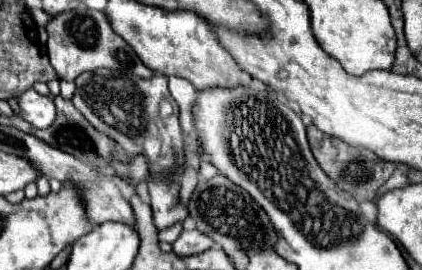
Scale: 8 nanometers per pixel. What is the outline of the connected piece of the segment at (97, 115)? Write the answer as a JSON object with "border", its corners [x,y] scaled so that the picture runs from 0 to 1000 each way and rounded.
{"border":[[[230,256],[220,270],[197,270],[178,293],[182,337],[173,352],[173,389],[197,419],[197,433],[239,493],[263,507],[306,589],[344,574],[353,604],[348,693],[358,722],[363,826],[372,856],[434,826],[443,811],[443,767],[424,759],[424,656],[434,648],[434,522],[429,470],[419,448],[419,389],[410,426],[396,441],[377,433],[377,381],[400,359],[396,285],[367,270],[358,293],[325,278],[296,278],[263,256]]]}

